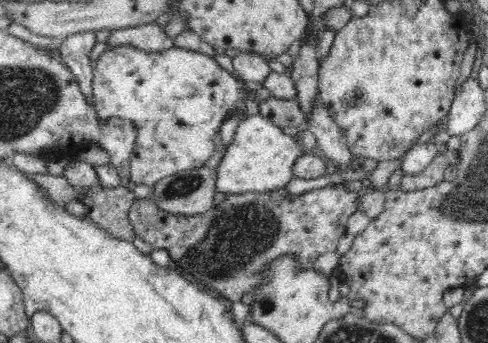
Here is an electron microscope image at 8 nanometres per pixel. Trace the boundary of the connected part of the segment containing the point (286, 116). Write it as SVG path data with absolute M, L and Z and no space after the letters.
M272 96L269 99L263 99L259 101L259 115L269 119L279 128L308 128L307 116L301 112L299 103L295 100L279 100Z

